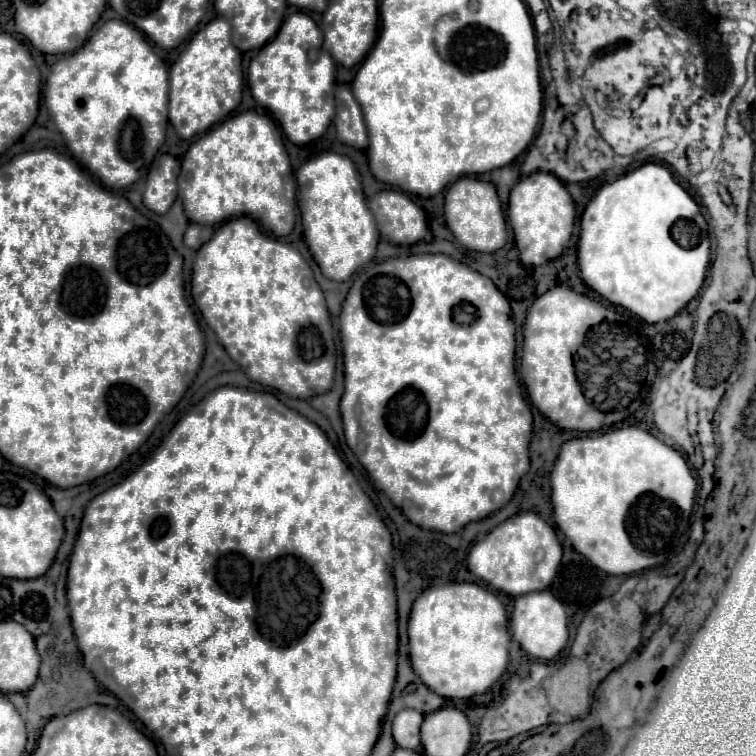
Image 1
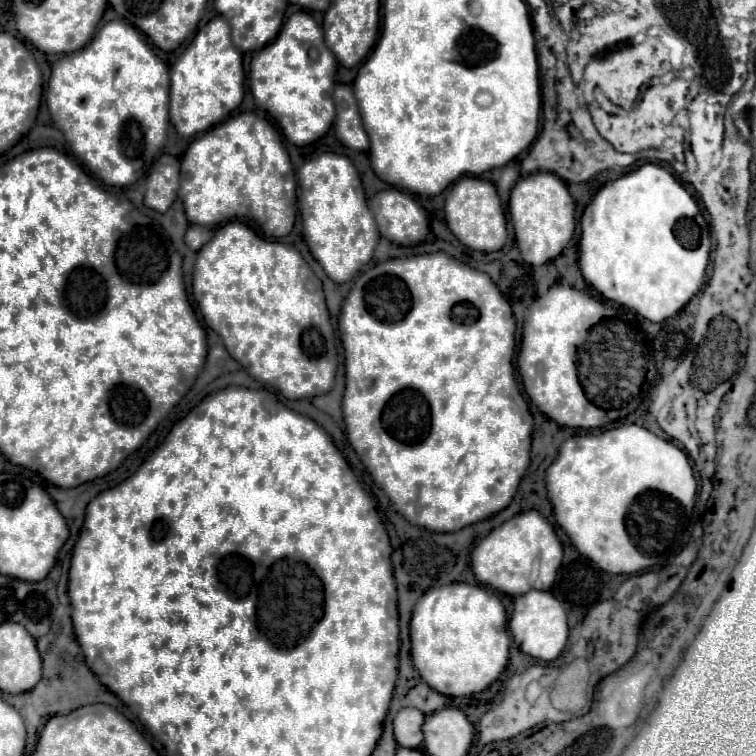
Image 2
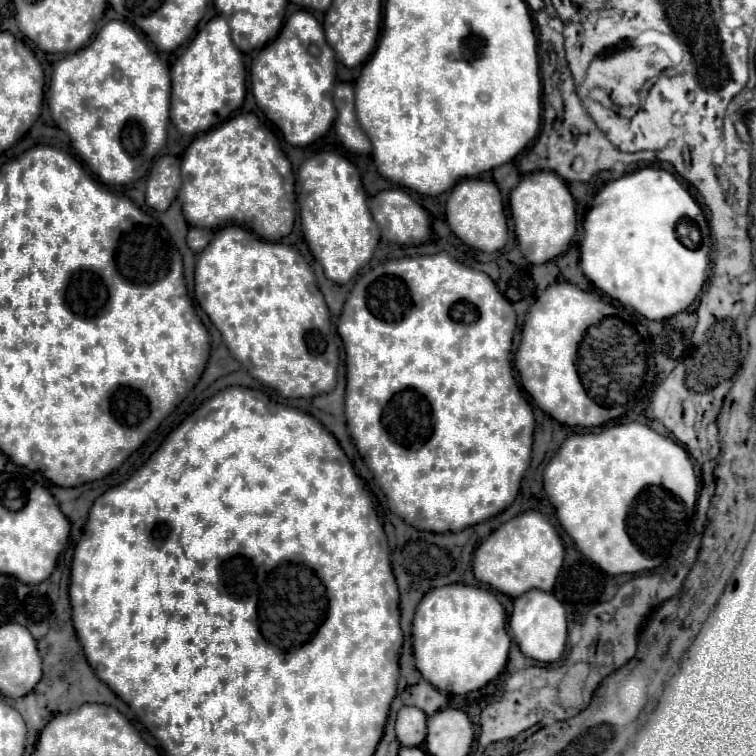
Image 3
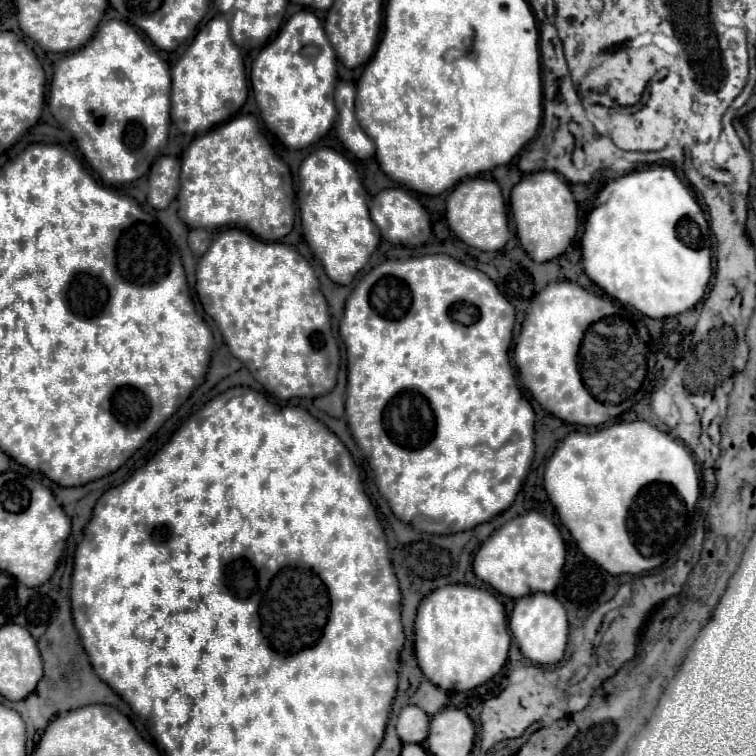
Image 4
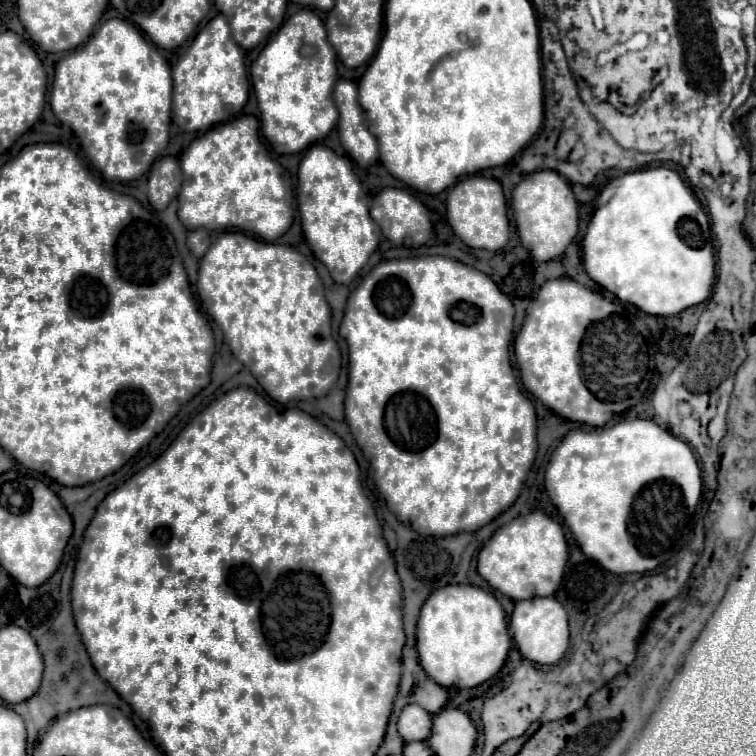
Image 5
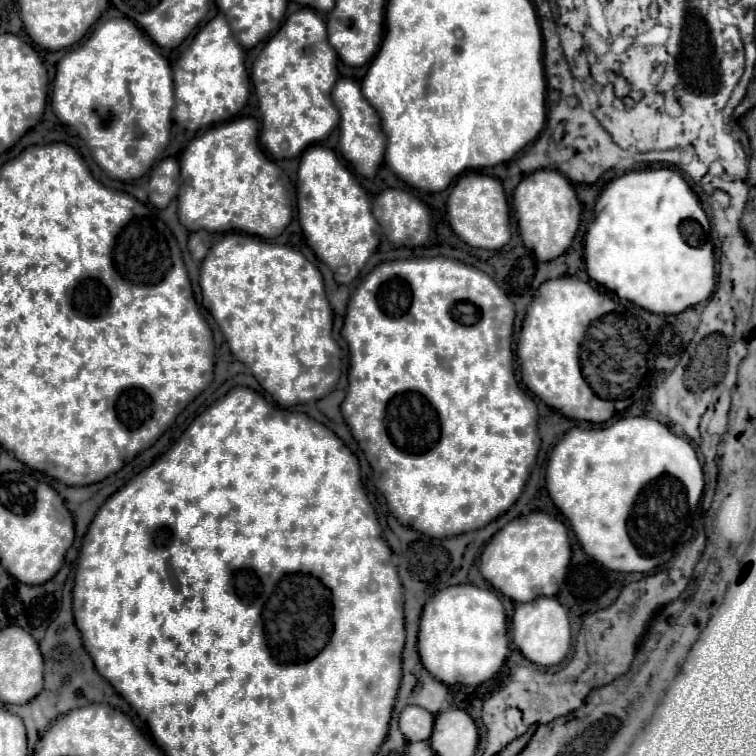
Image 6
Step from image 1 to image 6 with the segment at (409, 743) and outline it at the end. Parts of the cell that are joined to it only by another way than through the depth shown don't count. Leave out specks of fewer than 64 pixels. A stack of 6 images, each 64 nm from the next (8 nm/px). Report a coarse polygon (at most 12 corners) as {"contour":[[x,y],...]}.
{"contour":[[420,706],[400,714],[400,732],[408,742],[428,740],[434,714]]}

